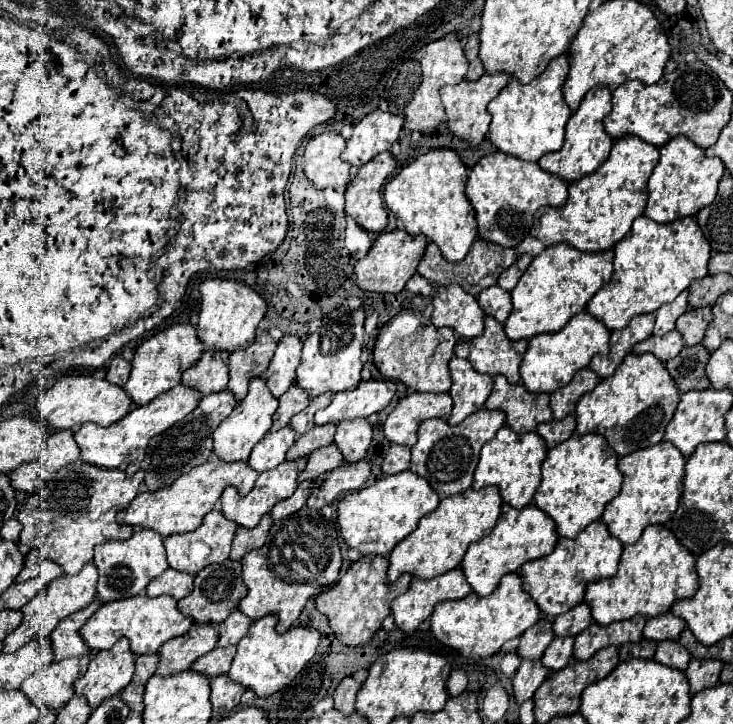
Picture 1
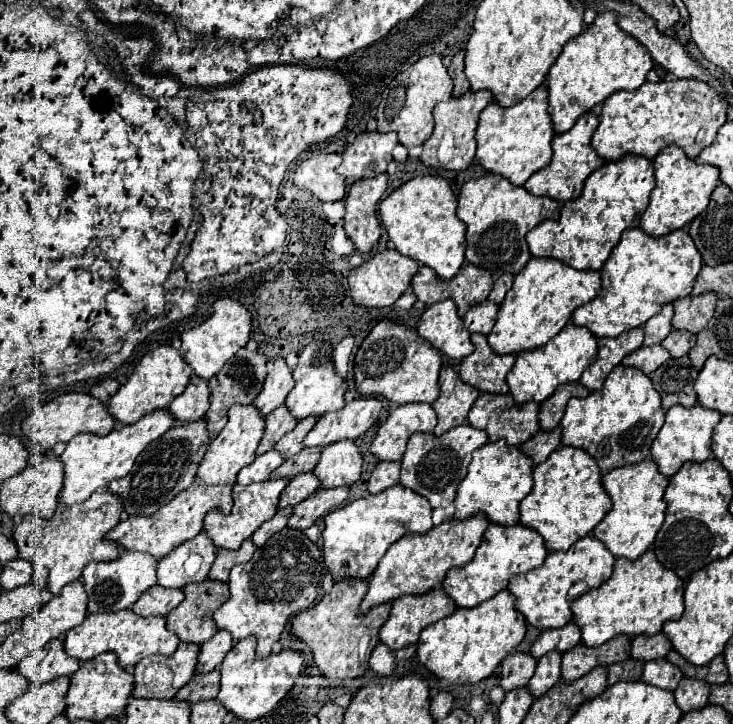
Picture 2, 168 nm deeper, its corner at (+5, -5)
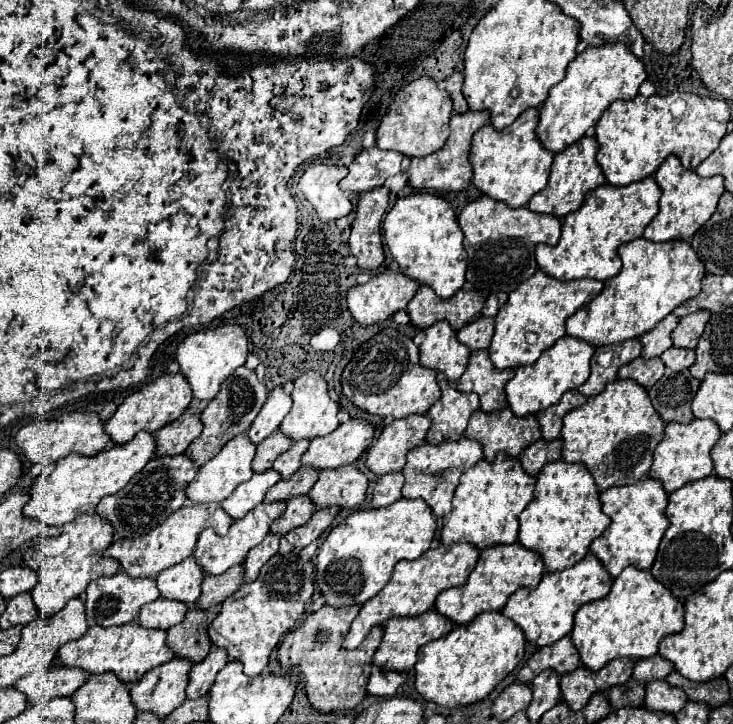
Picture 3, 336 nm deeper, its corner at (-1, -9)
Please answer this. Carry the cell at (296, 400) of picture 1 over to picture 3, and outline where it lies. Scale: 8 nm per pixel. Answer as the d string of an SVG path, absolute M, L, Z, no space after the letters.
M280 430L272 432L264 442L260 442L256 456L254 456L254 462L252 462L252 470L264 472L264 470L272 468L278 454L286 452L290 446L292 446L292 442L288 442L288 438L284 438L284 434L280 434Z

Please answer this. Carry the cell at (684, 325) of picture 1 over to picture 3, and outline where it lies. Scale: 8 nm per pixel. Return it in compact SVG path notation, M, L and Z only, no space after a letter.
M672 346L672 348L668 348L660 358L664 360L664 364L666 364L670 370L680 372L682 368L690 368L690 366L694 364L696 352L694 352L694 350L684 350L684 348Z

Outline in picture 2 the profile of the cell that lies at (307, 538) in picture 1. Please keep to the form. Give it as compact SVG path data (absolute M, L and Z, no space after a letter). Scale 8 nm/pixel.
M284 528L262 550L256 550L252 560L238 564L230 572L230 598L212 614L220 630L228 630L234 640L256 636L256 658L266 658L272 652L274 642L286 628L288 620L298 612L310 608L318 594L318 582L322 576L320 548L310 542L304 532Z

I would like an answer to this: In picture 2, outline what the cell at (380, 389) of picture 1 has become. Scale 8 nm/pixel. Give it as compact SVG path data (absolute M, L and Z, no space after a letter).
M376 398L352 400L336 414L326 414L326 418L320 418L304 438L302 446L324 448L340 440L356 440L378 420L380 410L382 402Z

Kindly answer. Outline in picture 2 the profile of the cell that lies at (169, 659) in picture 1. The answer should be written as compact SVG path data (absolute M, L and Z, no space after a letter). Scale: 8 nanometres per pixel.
M180 642L172 656L144 658L134 668L134 696L136 698L174 698L176 692L190 682L194 676L194 666L200 646L190 646L190 642Z

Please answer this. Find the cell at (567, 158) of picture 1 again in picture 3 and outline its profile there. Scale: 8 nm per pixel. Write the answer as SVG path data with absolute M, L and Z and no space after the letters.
M584 136L582 140L566 146L562 152L558 152L554 156L554 164L552 164L552 172L550 172L550 180L548 186L540 192L536 192L530 202L528 208L534 212L542 212L542 214L554 214L558 218L566 216L568 212L574 212L582 206L584 196L594 190L596 186L604 184L604 172L600 168L600 164L596 162L596 154L600 150L600 144L596 142L596 136Z

